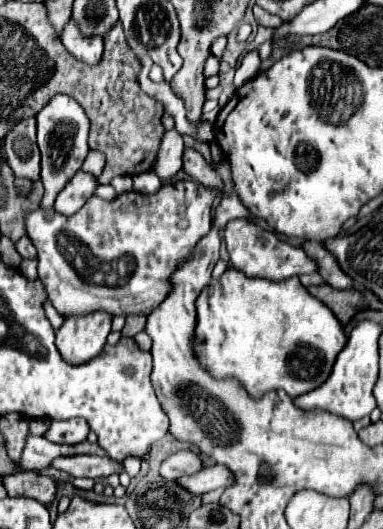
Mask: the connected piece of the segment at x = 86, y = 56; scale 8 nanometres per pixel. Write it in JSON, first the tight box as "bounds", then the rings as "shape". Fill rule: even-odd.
{"bounds":[61,21,103,65],"shape":[[[73,21],[65,27],[61,41],[65,49],[73,57],[77,57],[77,61],[83,61],[87,65],[97,65],[97,61],[101,61],[103,57],[103,39],[101,37],[89,37],[89,39],[83,37]]]}

